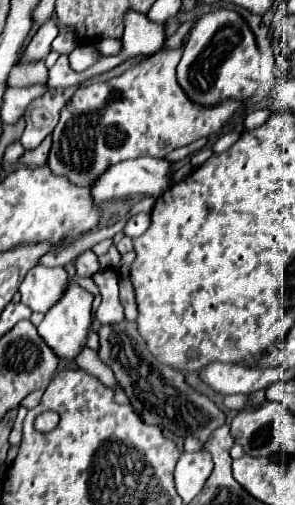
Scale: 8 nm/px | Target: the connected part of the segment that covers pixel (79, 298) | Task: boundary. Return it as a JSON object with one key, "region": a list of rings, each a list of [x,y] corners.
{"region":[[[67,281],[61,301],[57,301],[57,305],[53,305],[53,309],[49,309],[49,313],[45,313],[45,319],[37,327],[39,335],[45,339],[45,343],[49,347],[53,347],[53,351],[65,361],[75,359],[75,355],[81,351],[81,347],[87,341],[87,331],[91,325],[91,303],[93,303],[93,295],[87,289],[79,287],[75,281]]]}

